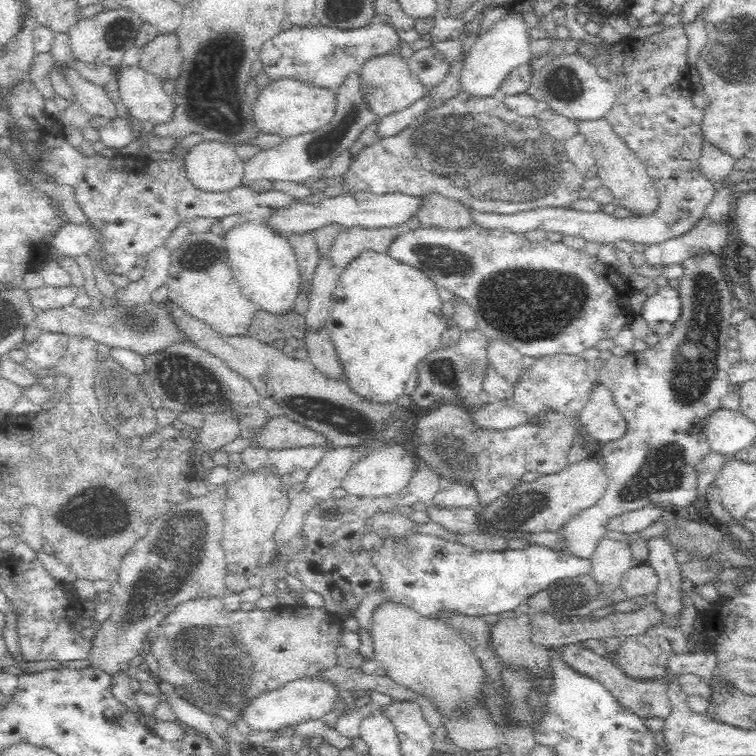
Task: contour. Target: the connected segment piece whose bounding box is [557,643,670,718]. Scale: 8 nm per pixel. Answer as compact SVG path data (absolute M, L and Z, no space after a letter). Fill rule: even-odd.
M581 643L567 644L564 647L557 649L557 656L566 667L571 668L577 674L596 680L602 684L612 696L623 706L624 709L632 711L632 713L639 717L659 716L665 718L670 712L670 703L668 703L667 684L664 682L635 682L629 680L614 664L611 657L606 658L597 655L587 647L582 647Z

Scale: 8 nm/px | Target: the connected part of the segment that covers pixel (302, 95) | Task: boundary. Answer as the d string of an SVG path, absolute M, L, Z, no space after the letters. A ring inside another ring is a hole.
M282 79L272 81L261 90L252 107L256 130L290 138L299 134L314 133L332 122L336 110L335 91L313 87L294 79Z

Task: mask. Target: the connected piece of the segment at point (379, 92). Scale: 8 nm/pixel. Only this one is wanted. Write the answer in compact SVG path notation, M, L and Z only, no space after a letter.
M384 54L378 58L372 58L363 65L359 72L363 78L366 100L379 118L404 110L426 98L428 90L426 85L409 69L406 60L398 56Z

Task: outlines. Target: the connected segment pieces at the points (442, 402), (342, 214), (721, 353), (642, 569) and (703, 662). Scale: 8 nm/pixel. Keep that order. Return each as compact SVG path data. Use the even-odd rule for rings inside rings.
M476 330L462 333L453 347L424 356L414 368L414 374L418 375L418 386L410 394L414 408L418 408L420 414L440 410L442 406L456 406L471 412L492 403L492 396L484 390L484 380L491 366L488 345L488 340Z
M353 191L332 198L322 198L318 203L308 200L293 200L288 205L272 208L260 223L272 233L289 240L293 236L310 235L315 230L328 225L340 225L344 229L352 226L364 228L386 228L404 225L410 216L414 216L419 206L419 198L402 193L374 194L366 191Z
M717 253L714 255L705 256L701 261L690 261L688 257L686 257L681 265L684 269L684 276L679 280L681 284L681 289L679 290L681 301L682 301L682 314L680 318L678 318L677 328L674 329L672 334L669 334L665 339L660 340L656 345L652 348L648 348L645 351L636 351L632 354L628 354L628 356L618 357L616 355L612 355L605 363L598 364L599 365L599 373L600 373L600 384L603 386L609 387L612 390L612 395L614 395L614 399L616 399L616 404L620 407L620 411L622 411L622 415L628 421L628 434L624 436L621 440L616 440L609 442L604 445L602 448L599 459L604 466L605 474L607 477L607 487L605 488L604 494L598 499L595 505L589 506L588 508L584 508L580 512L576 512L576 514L572 514L570 518L568 518L568 522L566 522L557 532L557 544L552 547L552 550L558 551L558 553L562 553L564 555L572 556L574 558L578 558L582 561L590 561L592 555L596 552L596 549L600 548L600 542L606 538L609 530L610 530L610 522L612 519L619 517L621 514L625 512L630 512L631 510L638 510L639 508L644 508L650 502L658 505L664 505L668 508L676 508L678 506L686 506L691 505L695 499L697 498L697 488L696 488L696 464L699 461L702 461L702 458L710 451L708 441L706 441L705 436L702 433L702 430L698 428L698 420L714 413L714 410L721 408L722 398L729 392L731 384L729 383L727 372L729 370L730 364L726 359L726 353L728 349L726 349L726 342L729 340L731 335L733 334L733 328L730 324L730 316L732 316L732 312L734 309L734 304L732 303L733 293L730 290L731 285L729 280L726 280L726 274L724 274L724 265L722 260L718 257Z
M635 564L623 574L621 594L629 599L632 596L646 596L658 588L660 579L657 572L649 565Z
M705 649L702 652L685 652L683 654L672 652L664 673L666 676L692 673L702 678L704 682L711 683L714 666L716 666L716 655L712 651Z

